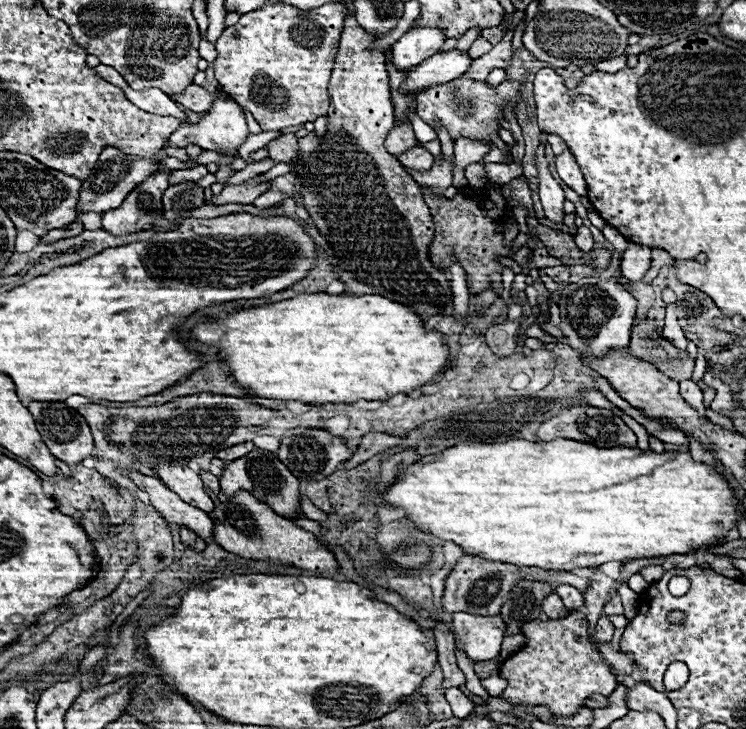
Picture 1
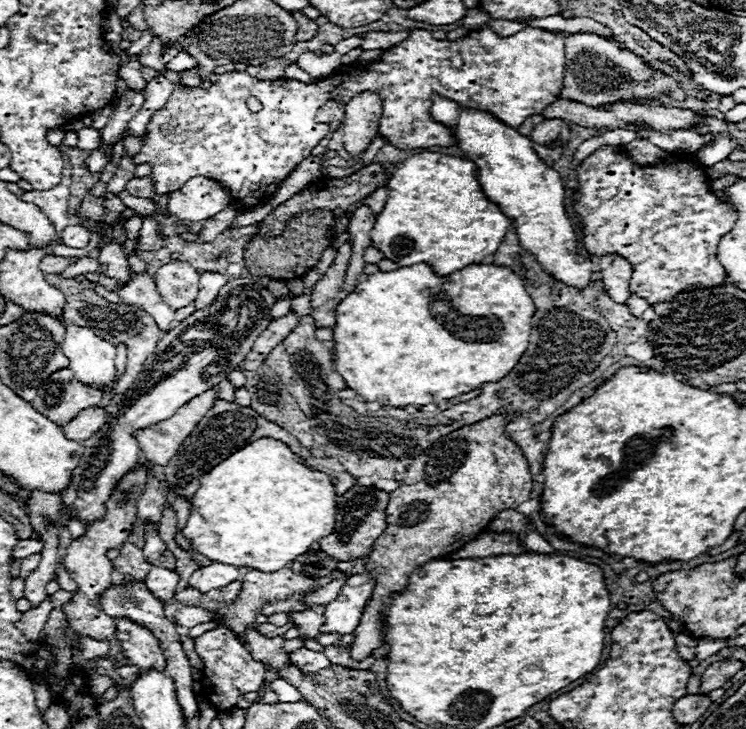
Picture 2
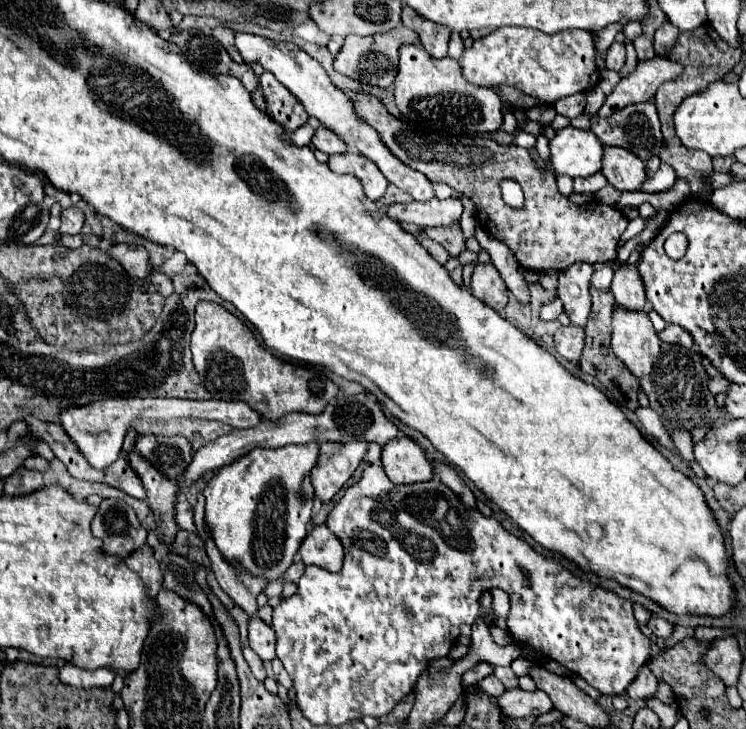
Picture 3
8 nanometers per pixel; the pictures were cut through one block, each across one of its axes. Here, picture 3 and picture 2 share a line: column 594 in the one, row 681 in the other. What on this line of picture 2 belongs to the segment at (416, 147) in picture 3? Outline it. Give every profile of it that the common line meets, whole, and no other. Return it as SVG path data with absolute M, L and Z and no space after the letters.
M214 628L214 630L198 636L194 640L194 648L204 662L204 670L202 670L204 694L208 698L208 702L220 712L234 708L236 702L240 700L240 696L244 696L248 692L258 692L264 686L264 680L270 678L270 674L272 674L272 668L256 662L250 656L248 648L228 628Z

